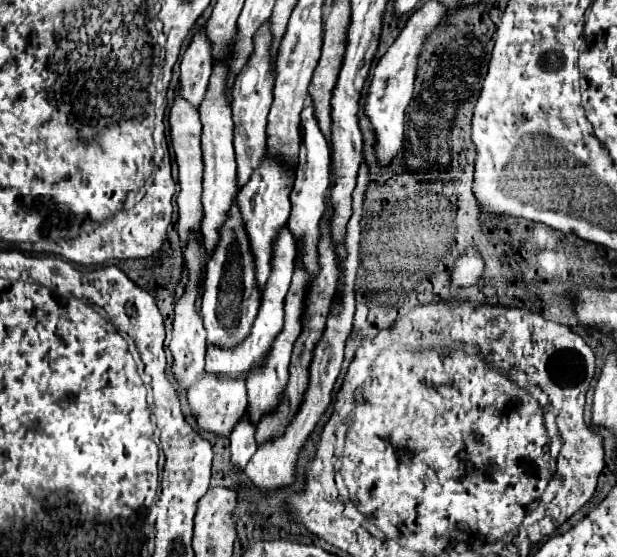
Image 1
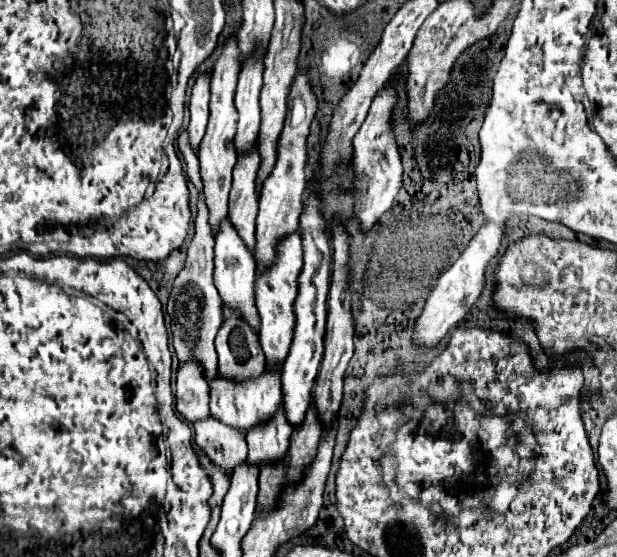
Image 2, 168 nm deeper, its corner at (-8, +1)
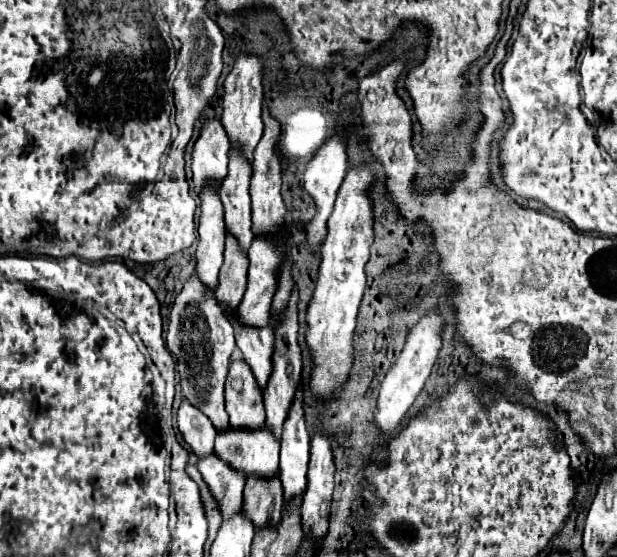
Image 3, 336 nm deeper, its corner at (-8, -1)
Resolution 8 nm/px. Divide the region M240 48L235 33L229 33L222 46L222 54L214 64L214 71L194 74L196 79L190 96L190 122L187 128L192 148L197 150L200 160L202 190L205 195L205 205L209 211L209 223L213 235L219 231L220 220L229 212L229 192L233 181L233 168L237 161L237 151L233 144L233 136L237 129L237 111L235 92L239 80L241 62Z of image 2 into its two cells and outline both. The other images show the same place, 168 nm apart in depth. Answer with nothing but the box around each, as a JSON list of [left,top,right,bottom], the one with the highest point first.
[[199,33,241,235],[187,73,211,151]]

